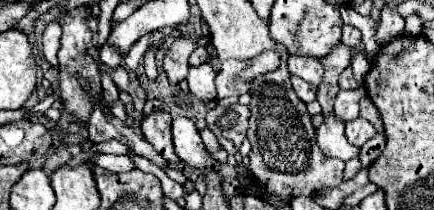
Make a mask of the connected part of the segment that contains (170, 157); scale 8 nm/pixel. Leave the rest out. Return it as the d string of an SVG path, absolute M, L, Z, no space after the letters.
M164 110L150 114L142 120L142 134L144 138L162 154L170 164L182 164L182 160L174 152L172 144L172 116Z

